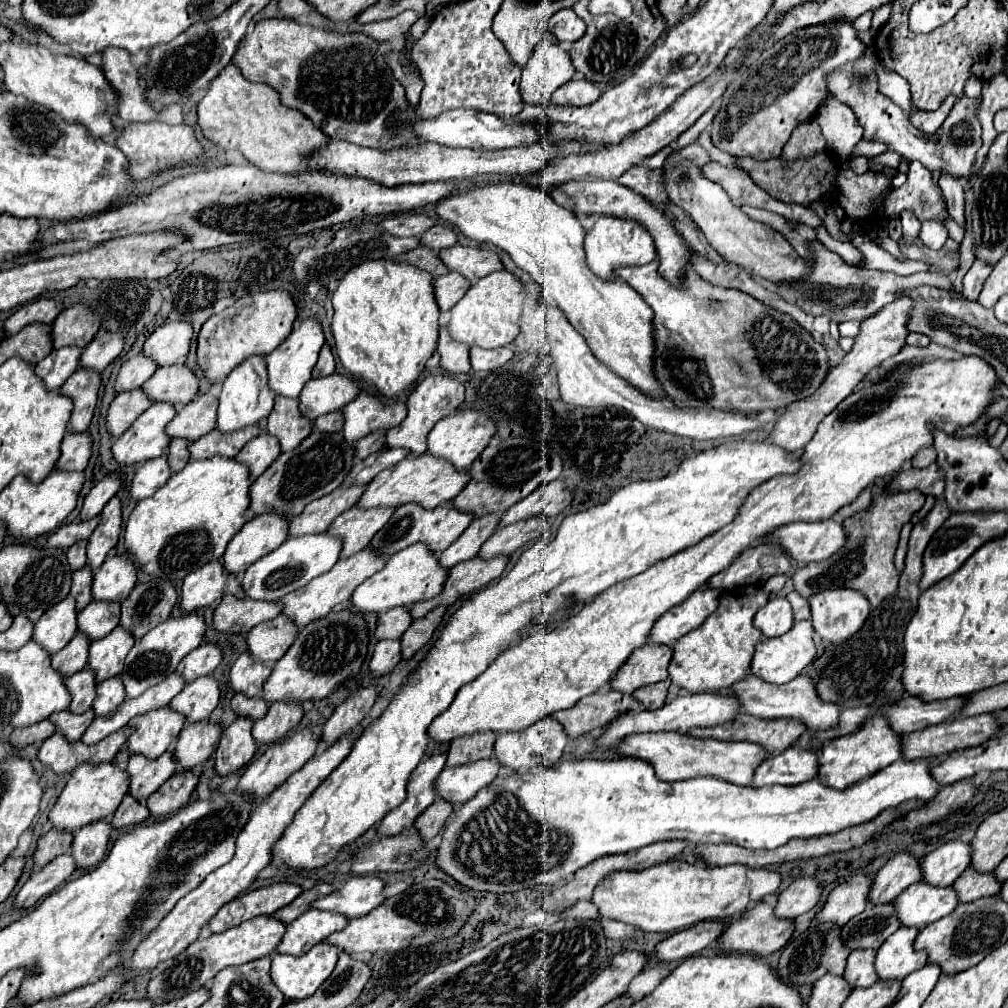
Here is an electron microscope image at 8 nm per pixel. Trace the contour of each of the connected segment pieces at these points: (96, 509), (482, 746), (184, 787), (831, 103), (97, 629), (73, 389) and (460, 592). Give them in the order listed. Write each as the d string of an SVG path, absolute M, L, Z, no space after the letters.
M108 474L104 480L100 480L90 490L90 494L86 496L84 506L80 510L80 518L82 520L90 520L90 518L98 516L102 512L102 508L108 504L108 500L118 492L118 488L120 488L120 478L118 476Z
M476 732L454 740L446 752L446 766L460 766L490 758L494 754L494 740L496 736L492 732Z
M180 770L174 776L170 776L162 788L158 788L150 798L148 798L148 808L152 816L166 816L178 812L184 804L188 804L190 794L194 792L198 784L200 772L196 770Z
M828 94L826 102L818 106L816 120L822 128L828 148L834 150L840 160L850 162L854 158L856 144L864 138L864 130L852 108Z
M92 600L78 614L78 630L84 632L90 640L104 638L118 626L120 604L118 602L98 602Z
M78 368L60 388L62 394L70 396L74 400L74 412L70 418L70 430L84 432L90 426L90 420L94 416L94 408L98 402L98 390L100 390L100 374L96 370Z
M500 554L500 556L490 558L490 560L484 560L484 558L476 556L476 558L466 560L466 562L456 564L450 570L450 576L448 576L448 580L444 584L442 594L438 594L436 598L422 600L422 602L414 604L410 608L412 618L422 618L422 616L426 616L430 610L434 610L440 604L450 606L456 600L460 600L462 596L472 594L472 592L488 586L492 580L496 580L496 578L502 576L502 572L506 570L508 560L510 560L508 556Z

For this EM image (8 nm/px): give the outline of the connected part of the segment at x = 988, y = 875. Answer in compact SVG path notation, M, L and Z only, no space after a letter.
M968 868L956 882L954 890L960 898L960 902L974 902L984 896L994 896L998 894L1002 884L994 882L992 872L978 872L974 868Z

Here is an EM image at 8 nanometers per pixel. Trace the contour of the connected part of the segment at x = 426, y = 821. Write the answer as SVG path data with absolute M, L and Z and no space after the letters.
M444 800L432 802L414 822L414 828L418 828L422 842L430 842L434 836L438 836L438 832L444 828L444 824L452 812L454 812L452 804L448 804Z

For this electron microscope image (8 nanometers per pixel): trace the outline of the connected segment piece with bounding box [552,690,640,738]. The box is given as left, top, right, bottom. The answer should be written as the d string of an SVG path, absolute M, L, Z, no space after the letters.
M600 690L582 698L572 708L554 712L552 718L556 718L564 726L570 738L576 738L592 732L594 728L610 724L614 718L618 718L618 714L626 714L638 706L640 704L630 694Z

